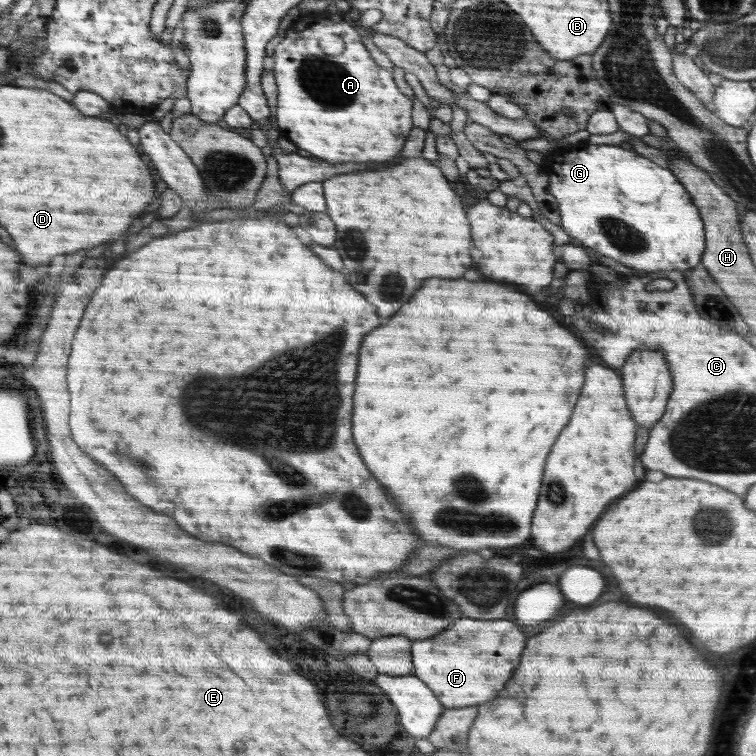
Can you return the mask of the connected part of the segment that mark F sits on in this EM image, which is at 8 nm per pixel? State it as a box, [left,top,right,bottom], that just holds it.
[411,620,526,709]

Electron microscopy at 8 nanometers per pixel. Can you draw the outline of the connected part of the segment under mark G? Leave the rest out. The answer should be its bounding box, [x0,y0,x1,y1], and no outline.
[545,141,706,273]

